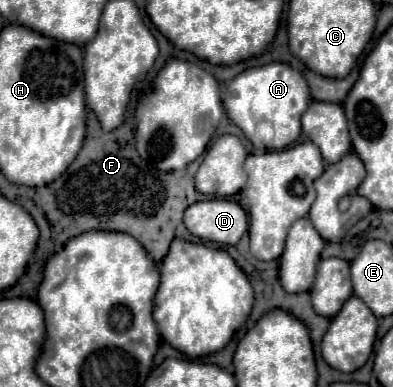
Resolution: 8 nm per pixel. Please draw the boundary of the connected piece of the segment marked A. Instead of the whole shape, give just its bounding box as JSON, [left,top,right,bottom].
[224,63,310,149]

